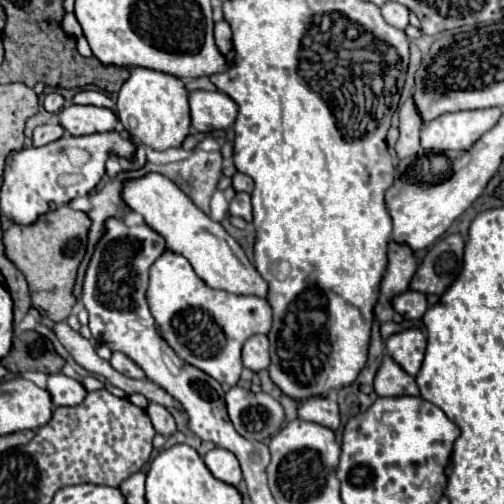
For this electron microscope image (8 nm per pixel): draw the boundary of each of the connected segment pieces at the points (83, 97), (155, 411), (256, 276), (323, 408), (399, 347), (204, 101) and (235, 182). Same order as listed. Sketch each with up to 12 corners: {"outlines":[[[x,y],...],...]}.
{"outlines":[[[78,91],[72,103],[108,107],[116,111],[116,101],[102,91]],[[164,405],[146,407],[154,429],[162,437],[176,433],[176,423]],[[168,177],[124,179],[122,201],[212,289],[268,297],[226,229]],[[312,395],[298,405],[298,417],[336,429],[334,397]],[[408,329],[386,341],[388,355],[412,377],[418,375],[426,335]],[[192,91],[192,127],[226,129],[238,115],[222,91]],[[244,173],[232,177],[236,191],[252,193],[254,181]]]}

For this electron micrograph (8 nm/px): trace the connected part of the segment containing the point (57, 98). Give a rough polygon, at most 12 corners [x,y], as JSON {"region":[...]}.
{"region":[[50,93],[44,99],[46,111],[60,111],[64,97]]}

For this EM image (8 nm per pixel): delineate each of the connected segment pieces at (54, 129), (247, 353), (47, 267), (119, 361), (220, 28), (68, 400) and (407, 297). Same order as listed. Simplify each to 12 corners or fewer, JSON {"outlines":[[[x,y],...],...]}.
{"outlines":[[[56,125],[34,129],[32,147],[44,147],[66,131]],[[250,337],[242,347],[242,363],[252,371],[270,365],[268,337]],[[68,205],[12,223],[4,255],[42,319],[64,321],[90,219]],[[114,351],[110,357],[118,373],[144,379],[140,367],[136,367],[124,353]],[[226,21],[216,23],[214,39],[222,55],[232,51],[232,31]],[[64,373],[48,377],[54,407],[80,405],[86,387]],[[406,291],[392,307],[406,319],[420,319],[426,313],[426,295]]]}

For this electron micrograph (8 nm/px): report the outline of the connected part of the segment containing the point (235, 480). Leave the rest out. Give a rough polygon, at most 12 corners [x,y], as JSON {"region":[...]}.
{"region":[[222,447],[210,449],[206,467],[216,479],[238,485],[238,459]]}

